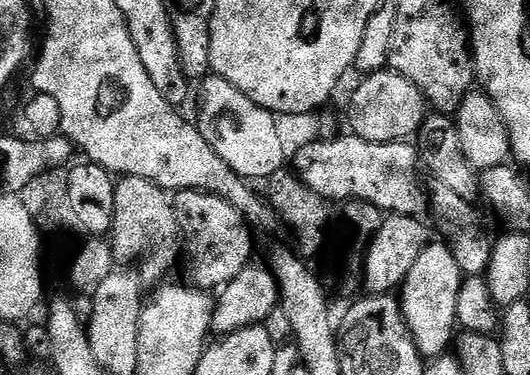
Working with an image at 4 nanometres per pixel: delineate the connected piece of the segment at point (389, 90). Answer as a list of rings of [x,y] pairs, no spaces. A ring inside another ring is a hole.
[[[385,67],[377,73],[367,74],[352,101],[346,106],[348,121],[352,124],[351,132],[370,143],[390,143],[408,141],[419,134],[420,125],[426,116],[426,102],[422,91],[402,75]]]

